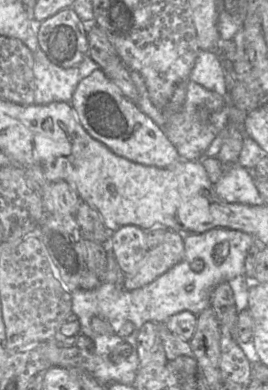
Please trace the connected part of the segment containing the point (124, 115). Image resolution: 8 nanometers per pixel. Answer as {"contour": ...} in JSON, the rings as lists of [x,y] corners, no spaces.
{"contour":[[[91,60],[90,65],[90,74],[80,80],[70,102],[85,131],[115,155],[134,163],[165,168],[182,160],[163,129],[127,99]]]}

